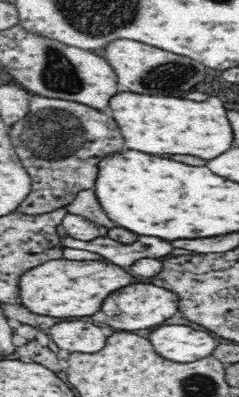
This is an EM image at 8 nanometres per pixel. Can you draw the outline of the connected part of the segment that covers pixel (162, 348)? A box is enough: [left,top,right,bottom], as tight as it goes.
[147,325,220,363]

